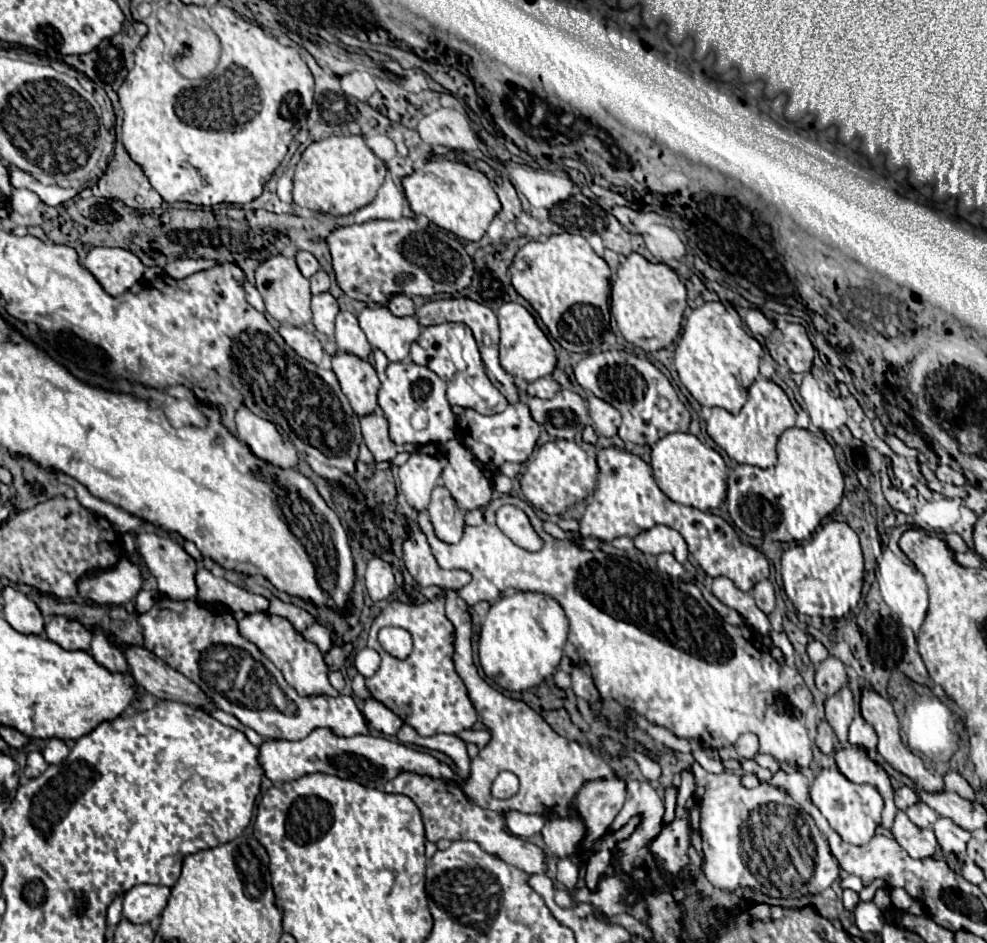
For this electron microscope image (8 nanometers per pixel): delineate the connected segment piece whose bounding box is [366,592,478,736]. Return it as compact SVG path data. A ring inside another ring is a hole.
M444 592L438 594L436 598L432 600L426 600L424 604L404 604L404 602L398 602L398 600L392 600L372 622L370 626L370 632L368 632L368 648L374 648L380 658L382 658L382 664L380 664L380 670L372 676L372 678L366 678L366 688L370 690L372 698L382 702L386 708L390 708L396 716L400 716L406 724L410 724L420 736L434 736L434 734L458 734L462 730L468 730L474 726L474 722L478 720L478 714L468 698L468 692L466 692L466 686L464 682L460 680L460 676L456 674L454 670L454 662L452 662L452 642L454 642L454 636L452 636L452 624L450 620L446 618L444 614ZM384 626L398 626L398 628L404 628L410 632L412 636L412 642L414 642L414 650L412 654L406 658L406 660L398 660L398 658L392 658L388 652L382 650L382 646L378 644L376 640L376 634L380 628Z

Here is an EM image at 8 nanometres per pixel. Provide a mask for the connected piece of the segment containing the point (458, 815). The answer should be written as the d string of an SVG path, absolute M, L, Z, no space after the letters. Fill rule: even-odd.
M400 772L394 780L390 780L384 790L392 794L406 794L412 798L412 802L420 808L422 820L426 826L426 838L430 842L438 842L440 838L446 840L472 840L476 842L482 850L500 856L508 864L524 870L526 874L542 874L546 864L544 858L546 854L534 846L532 842L524 842L518 836L512 836L504 830L506 822L501 813L483 809L476 804L472 804L466 798L464 792L456 782L446 782L446 780L430 780L430 776L418 776L414 772Z

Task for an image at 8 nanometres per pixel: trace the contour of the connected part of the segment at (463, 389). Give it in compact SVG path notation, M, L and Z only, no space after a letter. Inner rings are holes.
M436 324L436 326L426 326L420 332L418 340L410 346L410 360L416 362L416 364L422 364L422 366L428 366L432 372L436 372L448 384L446 398L448 398L448 402L452 406L458 404L462 408L472 408L472 410L476 410L480 414L498 414L498 412L502 412L508 406L506 398L488 380L486 370L484 370L484 364L482 364L482 358L480 358L480 352L478 352L478 346L476 346L476 340L474 340L470 328L466 328L464 324Z

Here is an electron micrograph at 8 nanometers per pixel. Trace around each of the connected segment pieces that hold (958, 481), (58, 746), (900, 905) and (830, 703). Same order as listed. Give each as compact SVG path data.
M938 466L938 470L936 470L935 474L938 476L938 480L940 480L942 484L962 486L962 484L966 482L966 478L964 478L960 472L952 470L950 466Z
M50 738L46 744L46 750L42 754L48 764L58 764L68 756L68 748L60 738Z
M892 888L890 892L891 902L898 910L908 910L912 906L914 900L902 888Z
M848 688L838 690L834 696L830 696L824 702L824 712L826 712L826 720L832 726L834 734L838 736L840 744L846 744L848 742L848 726L856 712L856 700L854 700L852 692Z

